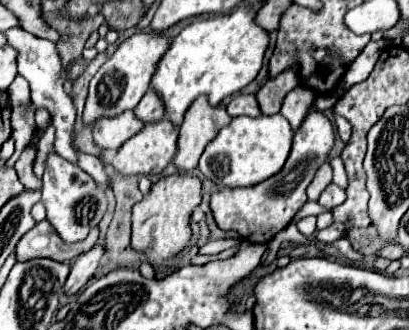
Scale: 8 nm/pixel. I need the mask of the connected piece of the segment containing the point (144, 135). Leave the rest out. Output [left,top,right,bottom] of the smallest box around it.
[111,119,177,175]

